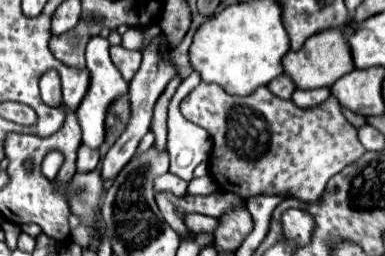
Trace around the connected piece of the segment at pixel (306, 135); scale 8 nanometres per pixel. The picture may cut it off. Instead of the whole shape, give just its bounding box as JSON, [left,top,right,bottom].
[180,81,366,203]

